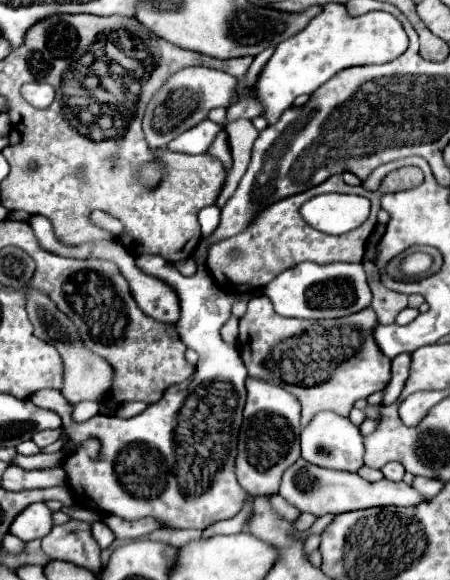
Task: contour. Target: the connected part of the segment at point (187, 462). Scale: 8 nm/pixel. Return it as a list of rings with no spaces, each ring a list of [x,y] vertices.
[[[140,255],[136,257],[136,267],[144,271],[150,277],[156,277],[170,285],[180,301],[180,319],[176,325],[178,337],[182,343],[198,353],[198,365],[192,375],[192,379],[172,385],[164,391],[164,397],[158,403],[152,403],[136,417],[120,419],[116,415],[94,415],[86,423],[74,423],[70,419],[72,405],[60,395],[56,389],[44,389],[36,391],[30,401],[42,409],[56,411],[62,415],[64,429],[70,439],[76,439],[82,443],[88,437],[98,437],[102,443],[100,459],[88,459],[86,451],[78,447],[68,455],[64,461],[64,471],[68,475],[68,483],[74,491],[74,497],[80,504],[83,497],[88,497],[96,503],[98,509],[102,509],[108,515],[118,515],[122,519],[142,519],[142,517],[156,517],[166,527],[174,529],[206,529],[208,525],[234,517],[244,501],[248,499],[248,493],[238,485],[234,475],[234,459],[236,459],[236,441],[238,441],[238,429],[242,423],[242,405],[246,401],[246,387],[244,381],[248,377],[246,367],[232,343],[226,343],[220,337],[220,327],[226,323],[234,297],[220,291],[214,285],[212,275],[208,275],[208,269],[198,263],[198,273],[192,277],[180,275],[180,271],[170,265],[168,261],[160,259],[158,255]]]

